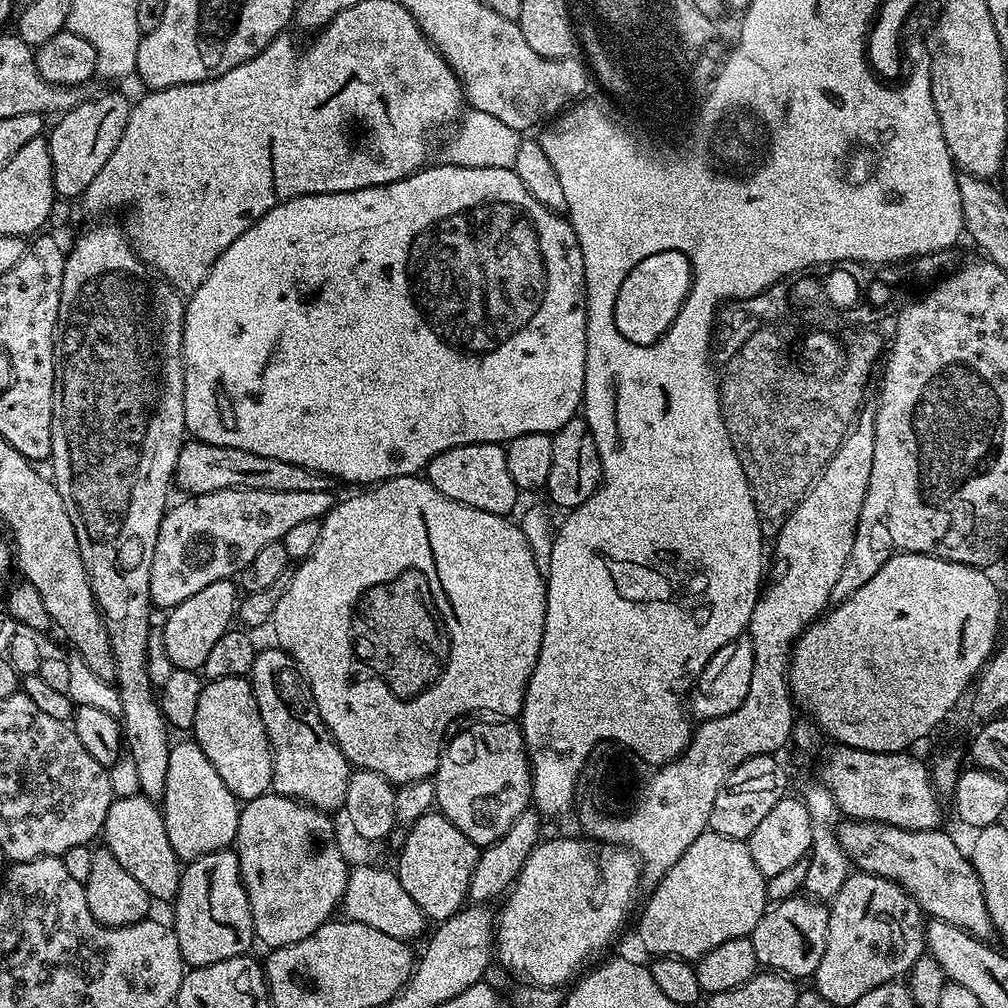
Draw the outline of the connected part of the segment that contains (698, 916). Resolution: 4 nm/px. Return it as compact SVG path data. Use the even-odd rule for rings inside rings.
M714 831L702 833L690 846L686 846L686 854L666 870L666 874L656 887L647 893L648 901L640 912L640 944L652 958L675 958L695 962L706 955L714 946L728 942L730 938L751 937L754 926L758 926L758 918L769 907L766 894L766 878L754 866L754 858L750 858L750 850L743 840L726 838Z

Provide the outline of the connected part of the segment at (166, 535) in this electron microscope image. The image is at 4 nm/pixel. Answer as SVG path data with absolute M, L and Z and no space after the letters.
M222 489L214 493L202 493L193 495L191 498L184 498L181 504L173 503L167 509L162 518L162 526L158 530L158 546L154 546L154 562L150 566L150 598L153 605L157 609L171 610L176 608L182 602L186 602L186 598L190 598L190 594L198 594L198 590L202 590L206 586L210 586L210 582L218 582L219 580L227 580L235 577L250 562L254 562L254 558L258 555L258 550L262 550L262 546L270 546L271 544L279 544L284 539L284 535L294 526L299 526L302 522L310 522L311 520L320 520L332 508L334 497L331 491L319 492L318 490L309 491L271 491L258 489Z

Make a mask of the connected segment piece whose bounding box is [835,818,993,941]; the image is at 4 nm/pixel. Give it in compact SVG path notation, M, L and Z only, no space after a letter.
M847 818L841 819L835 829L842 850L859 871L893 880L920 903L931 919L950 922L982 941L993 935L982 882L978 882L978 874L965 849L963 852L952 841L950 833L940 828L915 832L873 820Z

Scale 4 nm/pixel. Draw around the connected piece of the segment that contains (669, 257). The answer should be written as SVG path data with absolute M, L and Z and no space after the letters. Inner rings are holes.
M681 248L655 250L646 254L641 261L634 262L634 266L630 266L630 270L621 277L621 281L620 292L615 296L613 303L611 322L615 327L615 332L633 346L658 342L662 338L662 334L666 334L666 330L670 330L674 318L679 318L684 313L684 309L688 305L687 297L692 292L696 292L699 286L699 282L695 278L694 258Z

